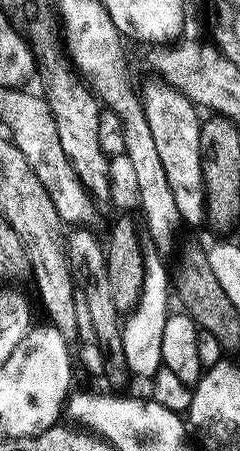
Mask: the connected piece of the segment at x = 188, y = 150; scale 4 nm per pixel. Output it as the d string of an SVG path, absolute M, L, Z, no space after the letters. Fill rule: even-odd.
M157 82L157 84L149 84L145 88L145 92L143 91L143 103L145 105L145 113L147 114L147 126L151 126L151 130L155 130L157 132L157 136L169 136L169 140L173 140L173 136L171 134L175 134L175 130L177 130L177 142L185 142L185 158L165 158L163 161L163 170L167 173L167 182L171 182L171 194L175 194L175 206L179 206L179 214L181 215L182 221L186 225L189 224L205 224L207 220L207 207L206 207L206 192L205 192L205 175L203 174L203 170L201 169L201 158L203 155L203 150L199 146L199 130L201 129L201 121L202 117L199 113L199 108L192 103L187 97L185 97L182 93L176 91L176 89L170 87L170 85L164 82Z

